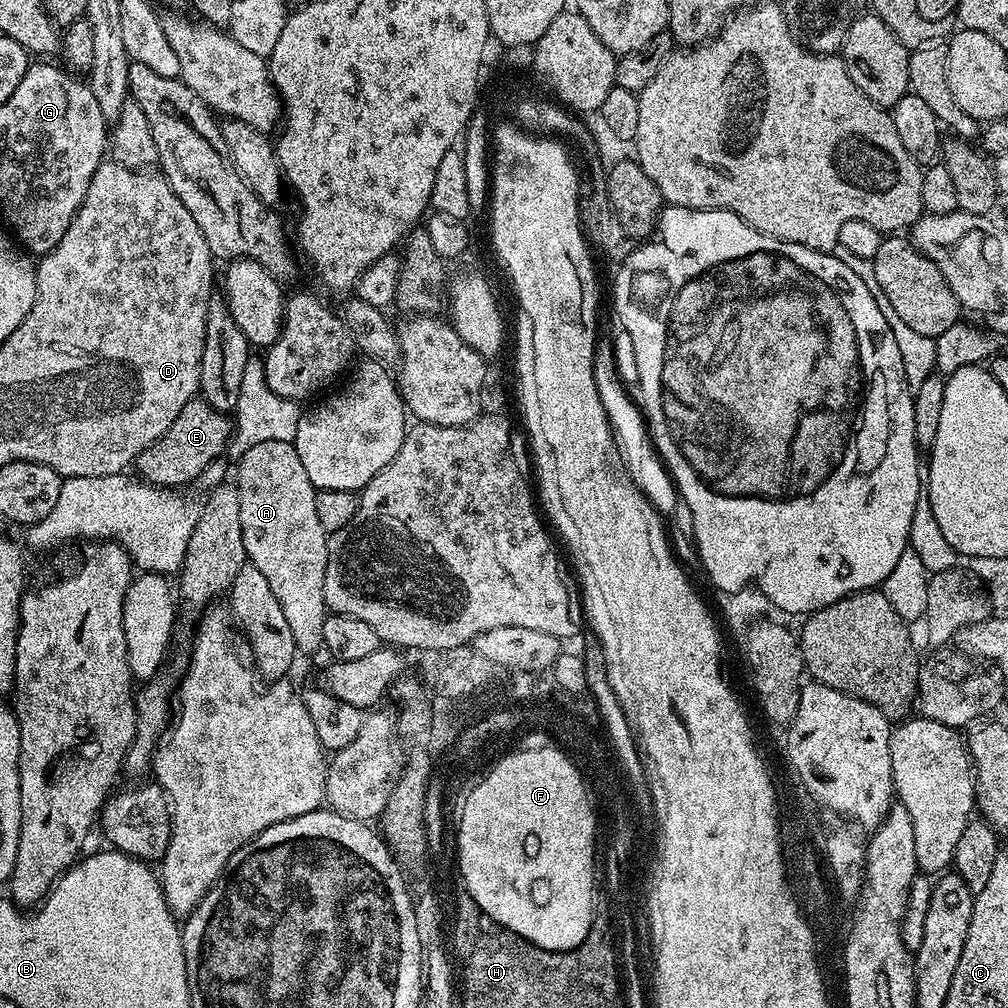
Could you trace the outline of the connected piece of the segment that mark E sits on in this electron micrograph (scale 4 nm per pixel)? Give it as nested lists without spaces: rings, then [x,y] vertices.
[[[193,398],[182,406],[182,414],[170,422],[170,430],[158,438],[134,461],[139,479],[169,490],[179,489],[179,484],[196,480],[216,459],[225,455],[228,441],[232,439],[233,421],[225,413],[210,406],[203,398]]]

